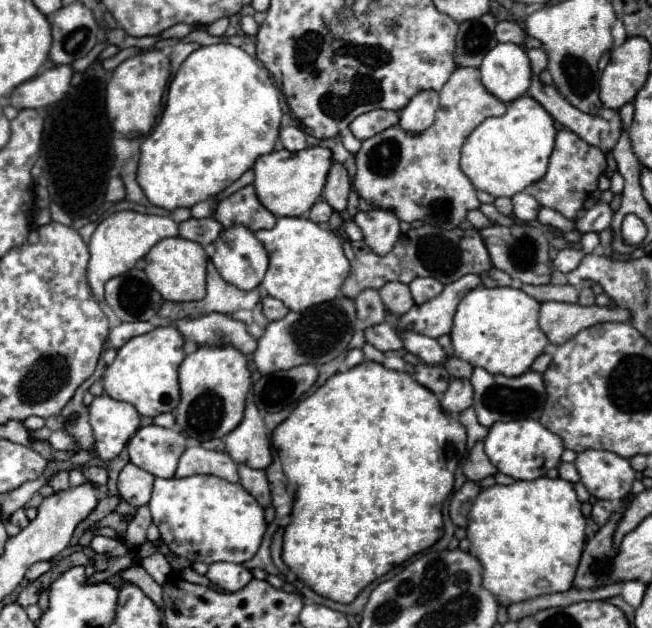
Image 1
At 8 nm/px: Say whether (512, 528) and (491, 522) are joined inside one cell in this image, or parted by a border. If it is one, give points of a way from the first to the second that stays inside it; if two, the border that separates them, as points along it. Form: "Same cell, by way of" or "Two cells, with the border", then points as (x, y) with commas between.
Same cell, by way of (501, 525)

